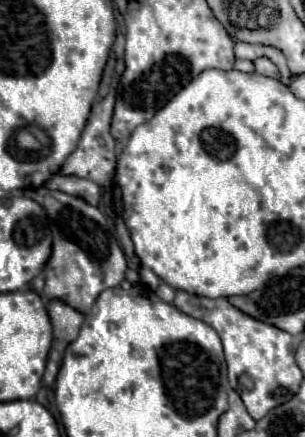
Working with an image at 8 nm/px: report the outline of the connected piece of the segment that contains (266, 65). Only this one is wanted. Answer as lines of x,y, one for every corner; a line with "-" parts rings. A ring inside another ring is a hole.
260,57
260,59
256,59
254,63
256,63
256,73
266,75
266,77
272,77
272,79
278,79
278,77
280,77
280,75
278,75
278,67
276,67
270,59

